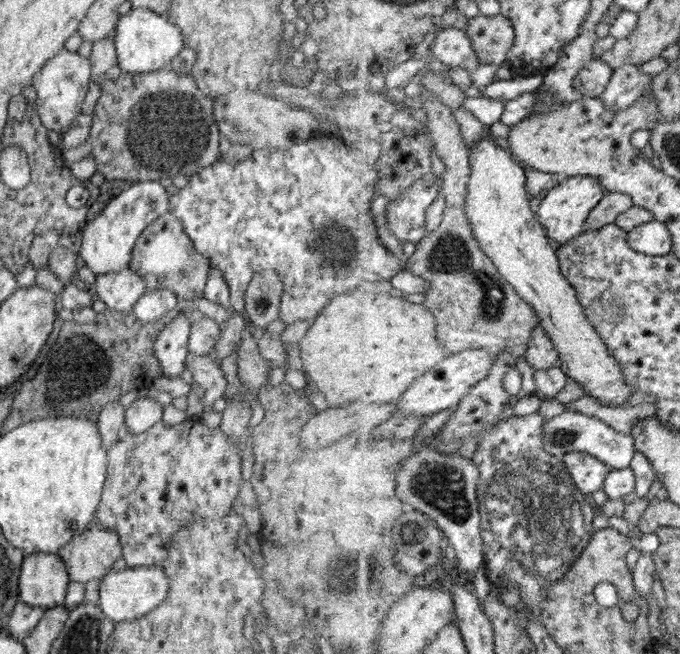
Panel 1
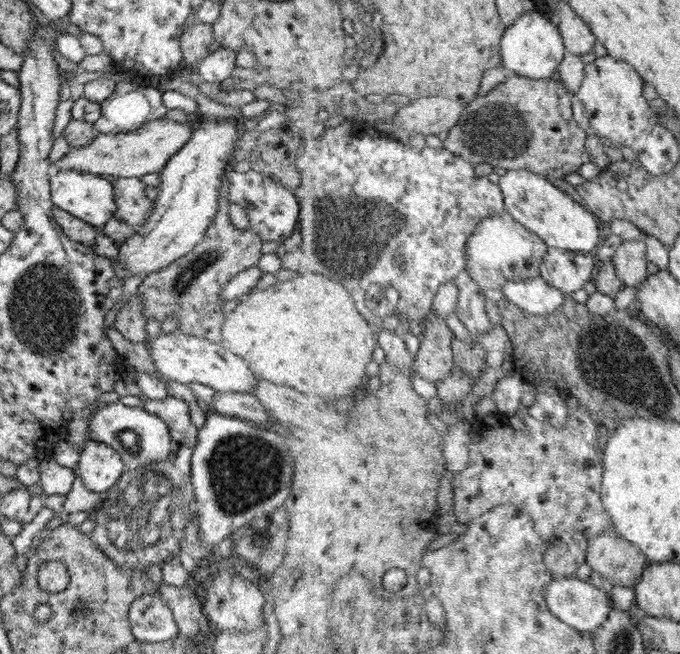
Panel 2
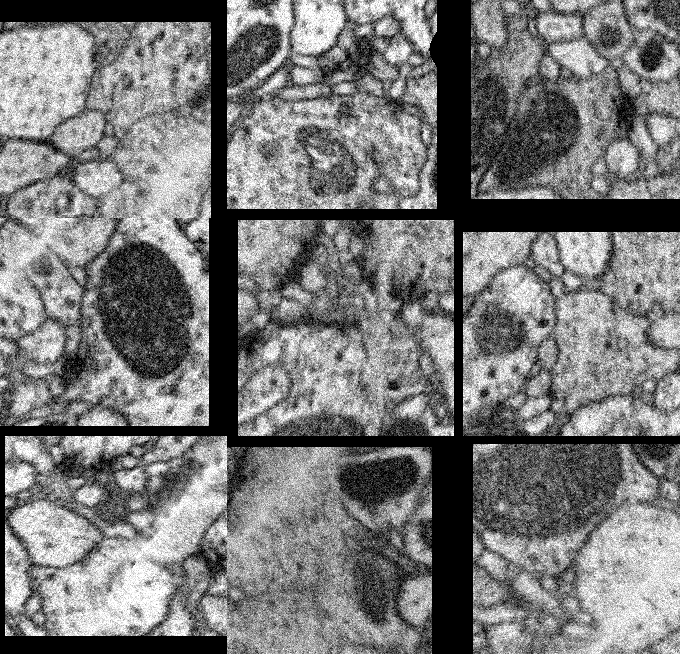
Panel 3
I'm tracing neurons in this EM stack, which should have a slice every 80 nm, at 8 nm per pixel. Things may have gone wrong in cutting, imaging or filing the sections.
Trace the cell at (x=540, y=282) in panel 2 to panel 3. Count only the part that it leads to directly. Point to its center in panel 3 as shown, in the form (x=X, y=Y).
(x=580, y=59)

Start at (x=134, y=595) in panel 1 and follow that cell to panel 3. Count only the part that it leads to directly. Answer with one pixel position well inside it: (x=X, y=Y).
(x=95, y=177)

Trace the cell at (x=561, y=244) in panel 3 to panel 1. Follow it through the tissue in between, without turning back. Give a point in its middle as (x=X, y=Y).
(x=144, y=42)

